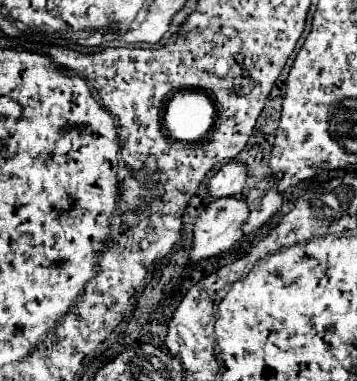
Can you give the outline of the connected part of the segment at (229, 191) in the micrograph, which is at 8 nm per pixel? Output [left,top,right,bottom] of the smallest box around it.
[209,162,247,200]

